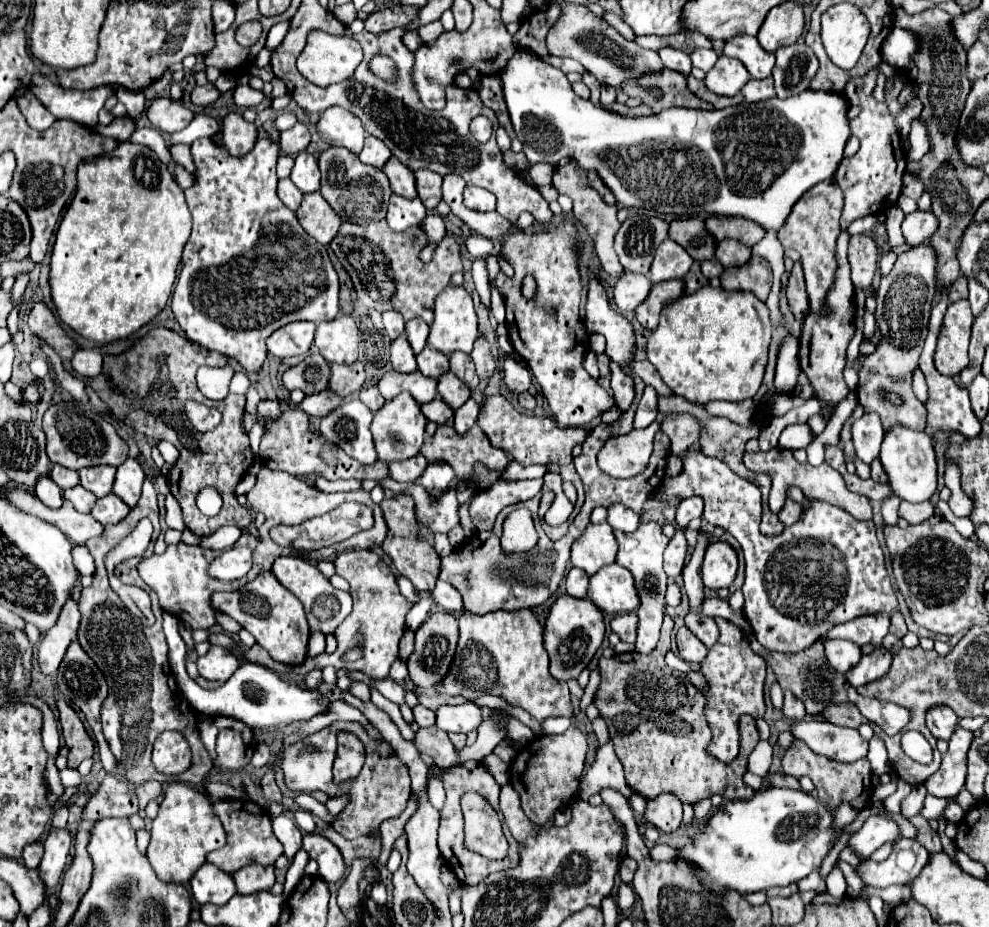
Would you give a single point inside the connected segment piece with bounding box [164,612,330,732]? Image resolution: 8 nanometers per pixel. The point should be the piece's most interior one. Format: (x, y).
(259, 697)

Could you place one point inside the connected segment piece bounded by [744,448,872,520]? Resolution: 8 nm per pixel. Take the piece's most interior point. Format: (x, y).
(824, 483)

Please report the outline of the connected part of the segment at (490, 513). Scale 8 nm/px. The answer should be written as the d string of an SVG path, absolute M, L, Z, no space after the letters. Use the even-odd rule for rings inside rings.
M498 480L480 490L470 502L470 518L478 530L492 530L498 512L510 504L534 498L542 488L542 480Z

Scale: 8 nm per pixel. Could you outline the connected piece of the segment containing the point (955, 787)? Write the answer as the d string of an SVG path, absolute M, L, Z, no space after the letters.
M956 728L950 738L950 748L942 756L942 766L936 774L926 780L928 794L936 798L956 796L966 782L966 752L972 742L972 732Z

